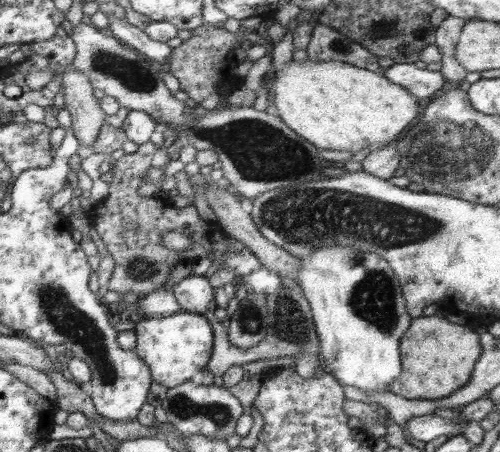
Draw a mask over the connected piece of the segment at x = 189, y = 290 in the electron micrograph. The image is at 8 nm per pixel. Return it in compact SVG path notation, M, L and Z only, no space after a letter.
M191 273L190 276L175 283L171 291L181 305L182 312L203 316L207 314L209 304L213 301L215 290L211 287L209 278Z

